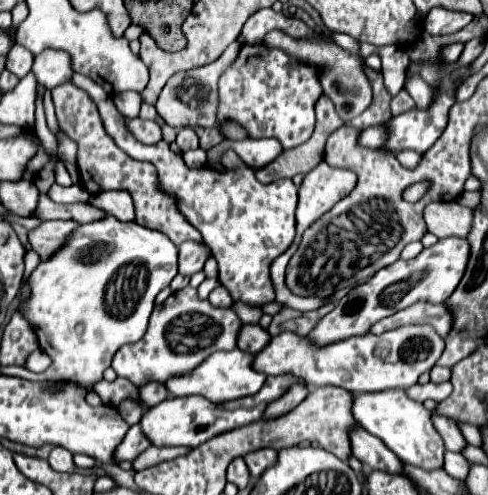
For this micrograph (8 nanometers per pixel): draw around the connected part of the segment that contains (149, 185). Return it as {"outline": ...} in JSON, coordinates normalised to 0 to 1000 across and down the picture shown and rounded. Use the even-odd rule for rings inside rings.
{"outline":[[[129,168],[109,180],[109,204],[113,204],[113,228],[121,257],[162,293],[158,309],[158,333],[166,349],[166,374],[182,382],[191,394],[223,382],[260,382],[277,410],[277,446],[338,471],[359,495],[371,495],[375,487],[400,487],[416,491],[412,471],[363,426],[355,398],[326,386],[322,378],[322,345],[318,333],[305,325],[281,325],[264,317],[252,301],[240,297],[227,273],[219,273],[211,240],[199,224],[195,204],[150,168]]]}

